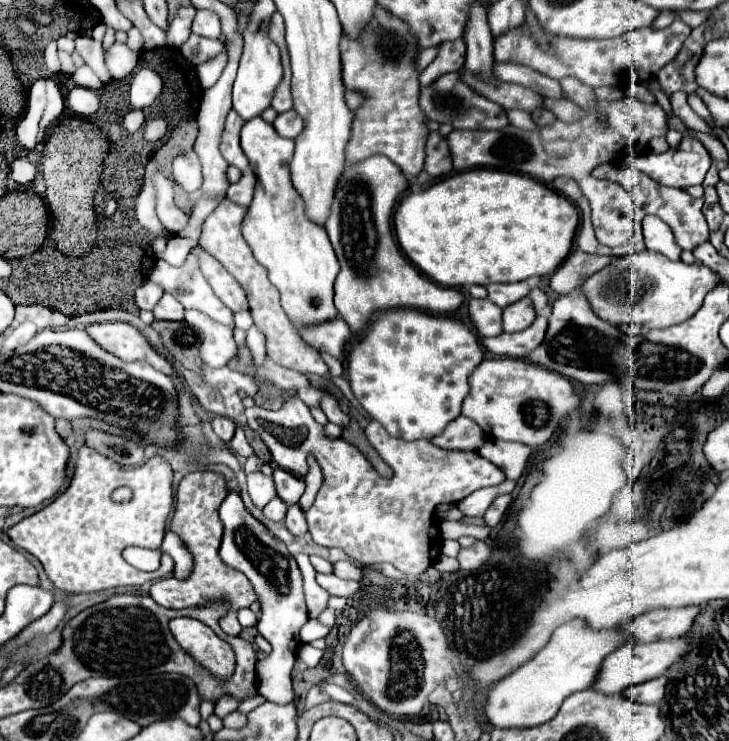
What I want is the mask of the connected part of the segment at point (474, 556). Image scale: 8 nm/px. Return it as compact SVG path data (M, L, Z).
M477 541L473 547L461 549L457 561L459 561L461 569L473 571L473 569L479 569L489 559L489 555L491 555L491 549L483 541Z

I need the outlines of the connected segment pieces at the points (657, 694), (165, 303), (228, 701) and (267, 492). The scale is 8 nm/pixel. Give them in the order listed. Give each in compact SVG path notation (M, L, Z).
M663 675L663 677L651 679L651 681L633 685L633 687L629 687L625 691L625 695L629 695L635 701L641 701L641 703L659 703L663 699L663 695L665 695L667 681L669 681L669 677Z
M165 293L161 297L161 301L157 303L157 307L153 309L153 315L155 319L167 319L167 321L183 321L183 305L171 295L171 293Z
M223 695L215 704L214 713L219 718L223 719L230 712L236 710L239 704L240 701L236 698L229 695Z
M255 471L255 473L247 475L247 487L249 487L251 501L253 501L259 509L263 509L273 497L277 497L273 479L271 479L271 477L265 477L261 471Z

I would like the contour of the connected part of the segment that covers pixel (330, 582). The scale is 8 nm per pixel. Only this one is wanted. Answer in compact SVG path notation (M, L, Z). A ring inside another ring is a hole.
M317 573L317 583L329 595L337 595L337 597L351 597L359 589L357 581L345 581L345 579L339 579L335 575L325 575L325 573Z

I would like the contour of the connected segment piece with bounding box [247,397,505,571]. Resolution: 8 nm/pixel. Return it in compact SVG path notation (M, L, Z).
M291 397L283 403L279 411L263 411L261 407L247 409L247 417L251 425L257 425L257 433L261 433L261 419L267 423L275 423L285 427L285 447L269 447L273 463L277 463L281 469L297 469L297 457L309 457L313 455L315 461L319 463L323 471L323 485L316 496L313 507L305 513L307 523L309 523L309 533L317 545L323 547L339 547L343 549L351 559L355 559L359 565L379 565L379 563L391 563L393 567L401 569L411 569L411 567L429 567L441 553L441 533L439 525L435 521L435 507L439 503L459 503L467 495L471 495L477 489L499 485L505 481L505 475L501 469L497 469L493 463L485 461L479 453L475 451L447 451L431 441L401 441L391 437L389 433L377 423L371 421L366 427L366 436L381 453L385 463L393 469L391 479L383 479L375 467L365 459L361 451L355 449L355 445L349 445L345 439L329 439L325 437L323 425L319 425L311 413L309 407L299 399Z

